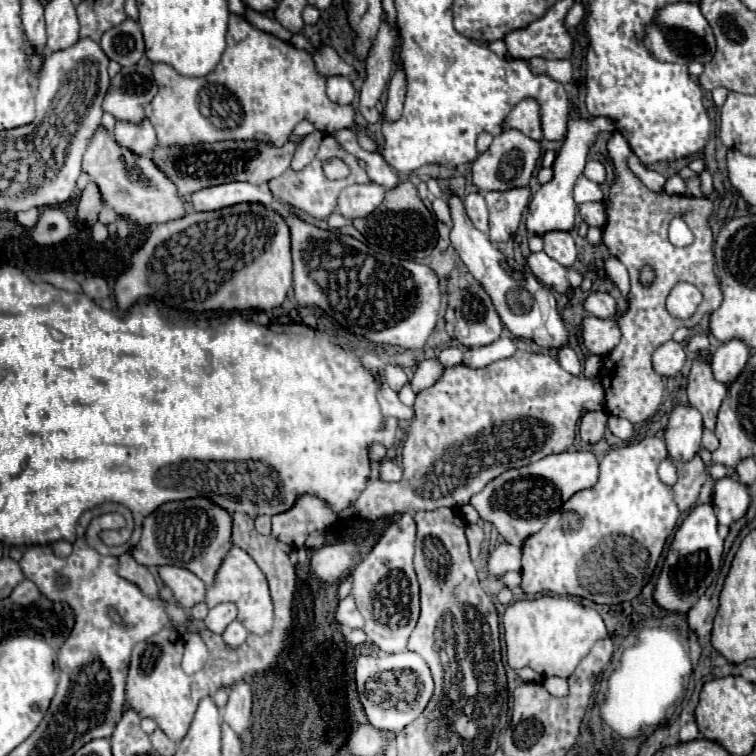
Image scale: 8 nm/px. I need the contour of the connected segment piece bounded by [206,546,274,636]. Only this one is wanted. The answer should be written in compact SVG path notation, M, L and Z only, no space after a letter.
M232 546L228 556L220 564L220 572L216 572L216 584L206 592L206 606L214 608L220 602L232 602L238 608L238 620L252 634L268 634L274 624L274 604L268 592L268 580L258 564L238 546Z

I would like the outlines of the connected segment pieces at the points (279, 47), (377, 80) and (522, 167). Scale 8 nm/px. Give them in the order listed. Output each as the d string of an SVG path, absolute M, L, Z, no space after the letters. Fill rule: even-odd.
M236 14L230 16L226 50L214 72L204 78L188 78L178 74L170 64L154 64L152 74L158 84L158 94L148 104L146 116L156 128L158 144L180 144L180 148L186 148L188 144L212 144L222 140L256 140L280 148L290 140L294 126L302 120L312 122L322 134L332 134L356 124L356 112L350 104L340 106L326 96L326 78L316 70L308 52L256 30L246 22L246 18Z
M384 20L376 38L372 40L372 48L366 58L368 76L364 78L364 86L360 92L360 112L368 122L376 122L380 118L380 114L376 112L376 102L380 100L380 94L386 88L386 80L392 72L396 38L398 30Z
M506 128L500 136L494 138L494 142L488 148L488 154L480 154L472 164L472 182L480 192L488 190L508 190L516 186L528 186L528 180L532 178L532 172L542 156L542 148L538 140L532 140L524 136L520 130Z

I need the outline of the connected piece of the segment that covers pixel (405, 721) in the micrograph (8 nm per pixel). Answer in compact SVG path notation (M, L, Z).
M400 652L390 656L358 656L356 658L356 686L364 712L374 728L400 732L414 722L426 708L434 684L428 664L416 652Z

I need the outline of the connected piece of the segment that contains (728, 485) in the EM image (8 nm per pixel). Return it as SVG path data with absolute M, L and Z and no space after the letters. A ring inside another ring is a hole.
M720 478L714 486L714 508L718 516L718 524L730 526L732 522L746 516L750 508L750 490L746 484L734 478Z

